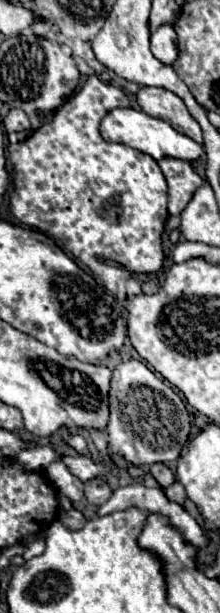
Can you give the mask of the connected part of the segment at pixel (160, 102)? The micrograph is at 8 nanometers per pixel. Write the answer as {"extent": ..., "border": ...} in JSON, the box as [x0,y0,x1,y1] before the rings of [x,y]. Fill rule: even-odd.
{"extent":[137,88,203,144],"border":[[[141,88],[137,102],[141,104],[145,114],[169,122],[177,132],[203,144],[203,130],[199,122],[189,114],[187,106],[177,94],[163,88]]]}

